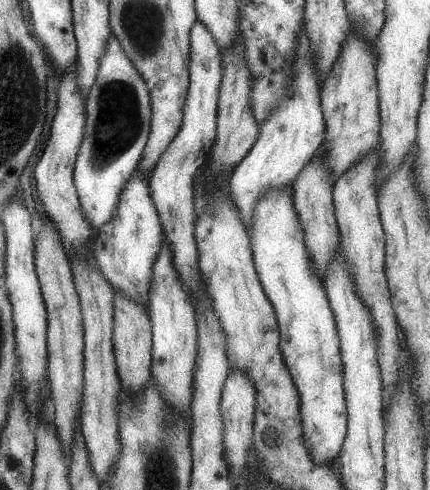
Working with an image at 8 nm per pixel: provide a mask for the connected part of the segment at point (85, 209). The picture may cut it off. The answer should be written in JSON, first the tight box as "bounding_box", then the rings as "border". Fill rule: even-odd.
{"bounding_box":[72,34,151,230],"border":[[[111,34],[105,39],[103,53],[97,61],[97,73],[95,73],[93,85],[85,97],[83,137],[79,144],[72,173],[72,181],[81,210],[94,230],[105,225],[107,221],[111,221],[111,213],[117,207],[119,191],[123,189],[131,171],[137,167],[143,148],[147,143],[150,130],[149,117],[151,117],[151,109],[148,89],[143,83],[141,75],[135,71],[135,67],[125,57],[117,38]]]}

